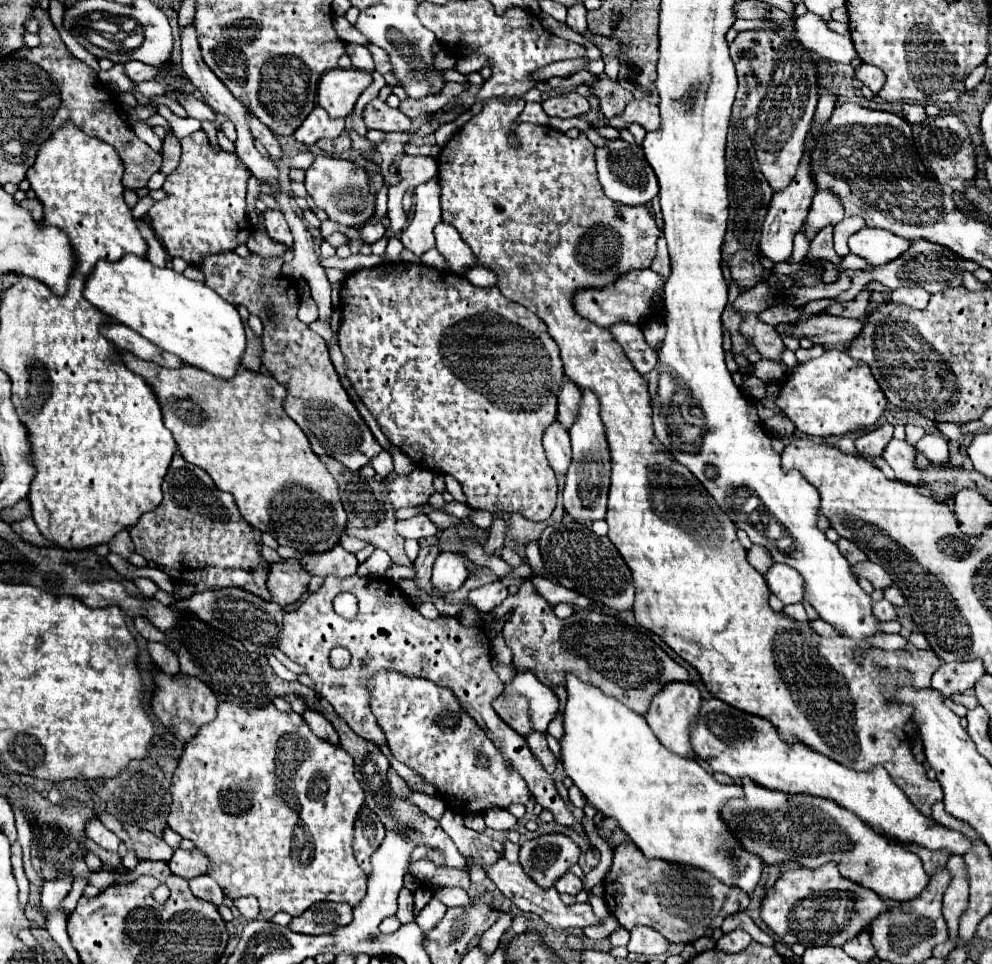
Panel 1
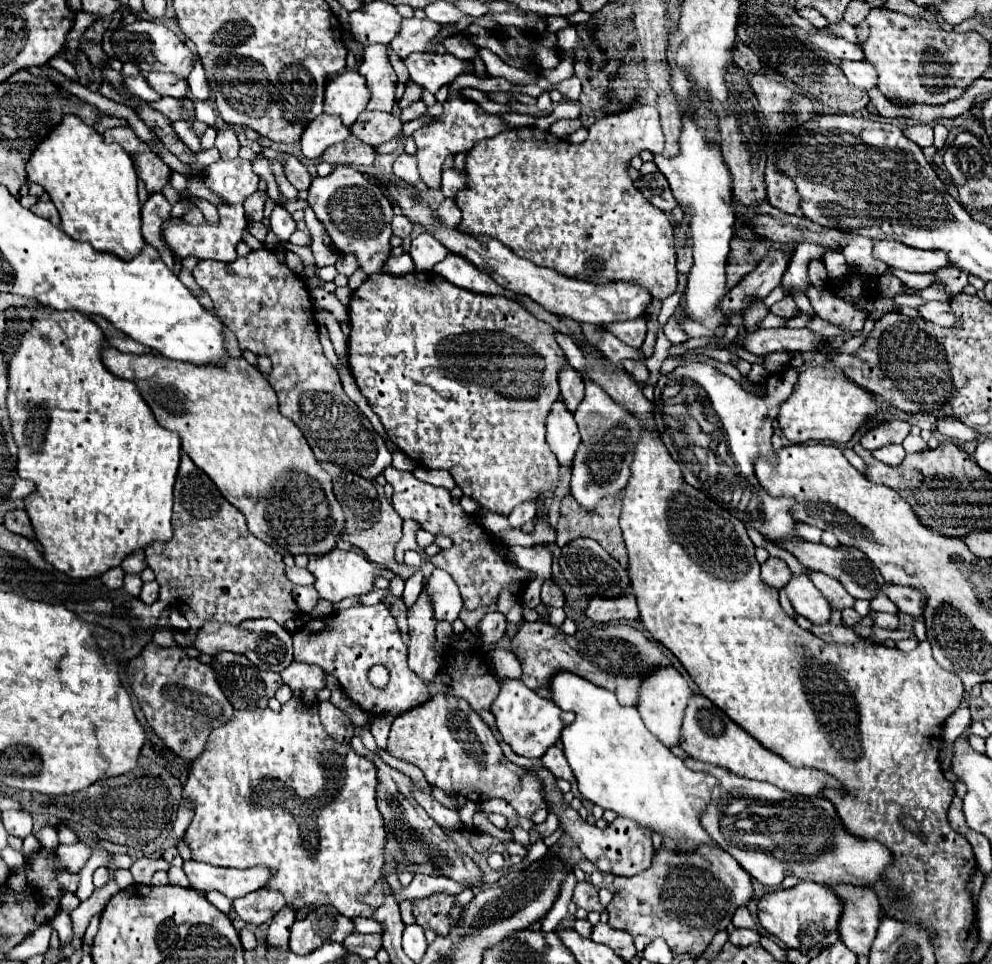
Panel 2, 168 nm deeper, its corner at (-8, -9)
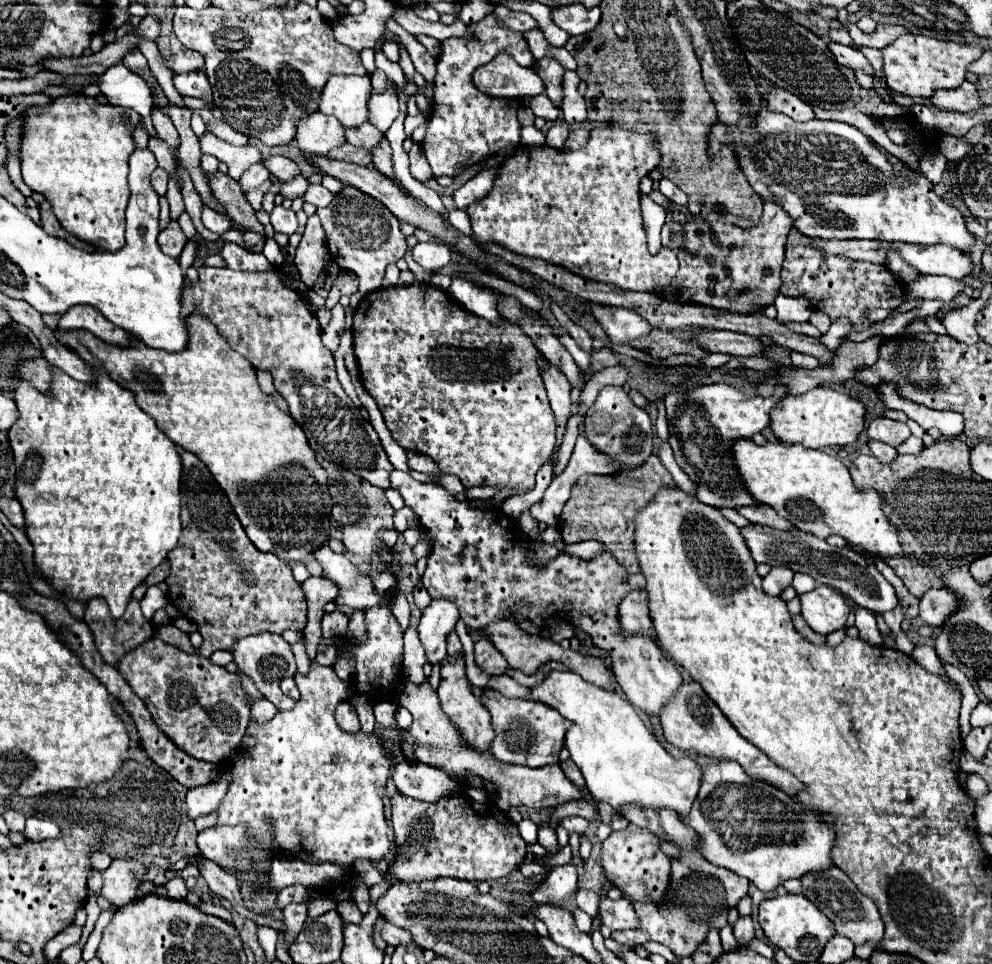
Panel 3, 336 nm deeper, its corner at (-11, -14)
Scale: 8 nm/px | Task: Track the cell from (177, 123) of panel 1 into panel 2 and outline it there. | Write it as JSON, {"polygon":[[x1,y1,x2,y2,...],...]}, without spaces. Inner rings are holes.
{"polygon":[[139,75,139,79,135,79,135,81,131,81,131,79,127,79,127,77,123,77,123,81,125,81,125,87,129,89,129,93,135,93,139,99,143,99,146,102,155,102,161,98,161,96,147,83,145,83,145,79]]}

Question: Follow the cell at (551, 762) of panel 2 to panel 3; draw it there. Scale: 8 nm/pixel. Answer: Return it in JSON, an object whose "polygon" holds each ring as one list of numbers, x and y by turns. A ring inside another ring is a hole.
{"polygon":[[566,760,566,762,560,764,560,766,562,766,564,774,566,774,578,788,584,788,584,776,582,776,582,772,576,768,576,764,574,764,572,760]]}

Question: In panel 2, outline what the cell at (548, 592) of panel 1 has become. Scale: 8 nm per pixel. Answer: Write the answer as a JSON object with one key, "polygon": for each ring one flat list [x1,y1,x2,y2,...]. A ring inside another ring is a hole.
{"polygon":[[631,593,621,595,619,599,589,599,585,615,597,623,609,621,635,621,639,619,637,603]]}

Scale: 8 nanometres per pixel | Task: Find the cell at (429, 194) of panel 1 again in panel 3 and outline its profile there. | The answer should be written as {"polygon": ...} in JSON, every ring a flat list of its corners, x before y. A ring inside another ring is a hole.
{"polygon":[[430,240,426,244,416,244,412,248,412,258,422,268,438,270,450,262,450,248,444,248,444,244,436,244,436,240]]}

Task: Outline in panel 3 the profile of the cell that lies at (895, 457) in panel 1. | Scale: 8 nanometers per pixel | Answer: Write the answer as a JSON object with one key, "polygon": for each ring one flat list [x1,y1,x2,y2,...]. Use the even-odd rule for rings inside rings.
{"polygon":[[868,440,868,446,870,446,872,454,874,454,880,462,890,462,890,460,894,460,894,458,896,458,896,454,898,454,892,446,888,446,888,444,884,444,884,442]]}

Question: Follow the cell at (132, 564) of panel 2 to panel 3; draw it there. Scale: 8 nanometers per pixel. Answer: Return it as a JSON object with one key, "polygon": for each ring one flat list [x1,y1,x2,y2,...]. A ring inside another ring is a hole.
{"polygon":[[164,560,160,566,156,566,154,570,152,570,152,574,146,578,146,586,154,586,154,584,160,584,160,582,164,582,166,578,168,578,168,568,170,568,170,564,168,564,168,560]]}

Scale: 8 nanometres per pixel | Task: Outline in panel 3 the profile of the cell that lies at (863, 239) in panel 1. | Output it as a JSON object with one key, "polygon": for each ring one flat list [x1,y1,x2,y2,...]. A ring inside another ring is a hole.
{"polygon":[[900,244,900,254,920,274,942,274,950,278,964,278,974,268,974,262,968,252,960,252,958,248,942,244,936,246]]}

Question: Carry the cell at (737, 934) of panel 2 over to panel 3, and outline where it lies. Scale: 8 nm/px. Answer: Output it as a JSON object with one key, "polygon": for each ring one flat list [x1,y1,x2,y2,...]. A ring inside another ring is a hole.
{"polygon":[[740,916,734,924,734,938,738,940,738,944,746,944,754,938,754,924,750,916]]}

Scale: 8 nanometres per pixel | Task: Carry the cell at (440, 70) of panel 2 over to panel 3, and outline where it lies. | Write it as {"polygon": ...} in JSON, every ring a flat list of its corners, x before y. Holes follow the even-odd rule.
{"polygon":[[504,52,474,72,474,84,480,92,498,98,540,96,546,92,542,78,532,68,516,64]]}

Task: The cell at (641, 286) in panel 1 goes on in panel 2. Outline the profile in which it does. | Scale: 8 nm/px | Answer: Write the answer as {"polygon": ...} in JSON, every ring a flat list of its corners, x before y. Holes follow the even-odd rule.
{"polygon":[[387,185,387,197,397,207,401,207,401,213,405,217,409,217,409,221,421,223,427,231,433,231,433,235,451,253,465,255,465,259,469,259,471,263,481,267,481,271,489,273,501,287,513,291,513,293,523,293,523,295,531,297,535,303,543,305,551,313,575,319,579,323,591,323,591,325,597,325,597,327,605,327,609,323,641,317,645,313,647,305,651,303,649,291,645,291,645,287,641,287,639,283,633,283,633,281,609,281,605,285,595,285,595,283,587,283,587,281,581,281,581,279,569,279,565,275,559,275,553,269,539,267,539,265,535,265,535,263,531,263,527,259,521,259,521,257,513,255,513,251,509,251,509,247,499,243,497,239,465,235,459,229,445,229,439,223,439,219,433,217,431,211,427,211,429,205,419,197,413,199,413,193,409,189]]}

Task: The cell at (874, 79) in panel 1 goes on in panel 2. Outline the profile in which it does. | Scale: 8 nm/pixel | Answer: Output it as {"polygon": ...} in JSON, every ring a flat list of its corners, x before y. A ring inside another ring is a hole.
{"polygon":[[843,59,843,73,845,73,845,77,849,79,851,85,861,87,865,91,873,89,879,81,875,67,867,61,847,61,847,59]]}

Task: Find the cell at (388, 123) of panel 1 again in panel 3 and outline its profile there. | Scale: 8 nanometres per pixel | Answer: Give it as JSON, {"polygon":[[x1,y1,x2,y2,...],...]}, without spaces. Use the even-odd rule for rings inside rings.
{"polygon":[[364,122,358,128,344,128,346,142,352,144,352,146,362,146,366,150,374,148,380,142,382,136,384,134,374,124,370,124,370,122]]}

